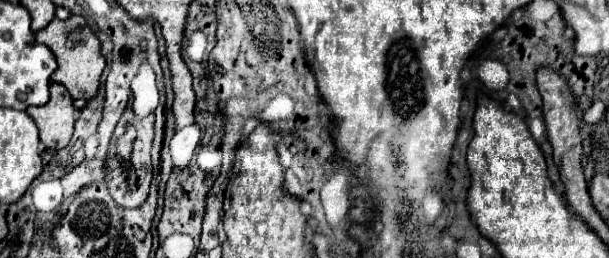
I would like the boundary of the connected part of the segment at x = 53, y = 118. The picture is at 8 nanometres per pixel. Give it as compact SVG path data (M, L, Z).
M50 84L50 100L42 106L30 106L26 110L34 118L40 130L40 142L44 148L64 148L70 142L74 130L74 106L72 96L64 90L62 84Z

